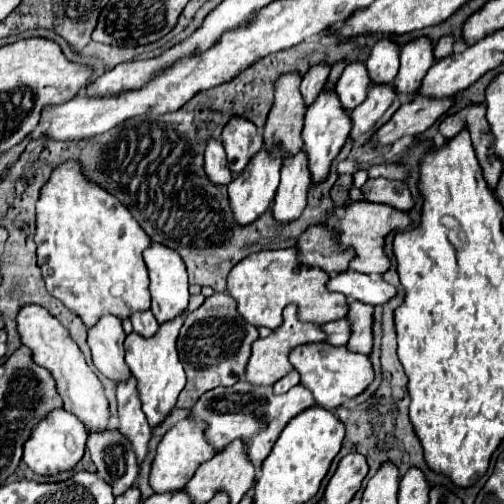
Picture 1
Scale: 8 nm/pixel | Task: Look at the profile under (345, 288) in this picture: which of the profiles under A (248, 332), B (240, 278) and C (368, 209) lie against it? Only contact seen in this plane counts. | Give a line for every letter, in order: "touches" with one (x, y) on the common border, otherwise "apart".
A: apart
B: touches (336, 291)
C: touches (364, 273)

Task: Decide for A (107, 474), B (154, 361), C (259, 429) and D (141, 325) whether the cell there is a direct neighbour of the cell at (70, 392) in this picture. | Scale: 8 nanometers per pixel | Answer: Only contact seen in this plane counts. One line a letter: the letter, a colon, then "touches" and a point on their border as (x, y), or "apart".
A: touches (100, 432)
B: apart
C: apart
D: apart

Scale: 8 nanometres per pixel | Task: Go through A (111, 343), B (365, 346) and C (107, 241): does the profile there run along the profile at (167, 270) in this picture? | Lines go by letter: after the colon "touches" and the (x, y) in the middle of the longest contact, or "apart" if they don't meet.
A: apart
B: apart
C: touches (147, 274)

